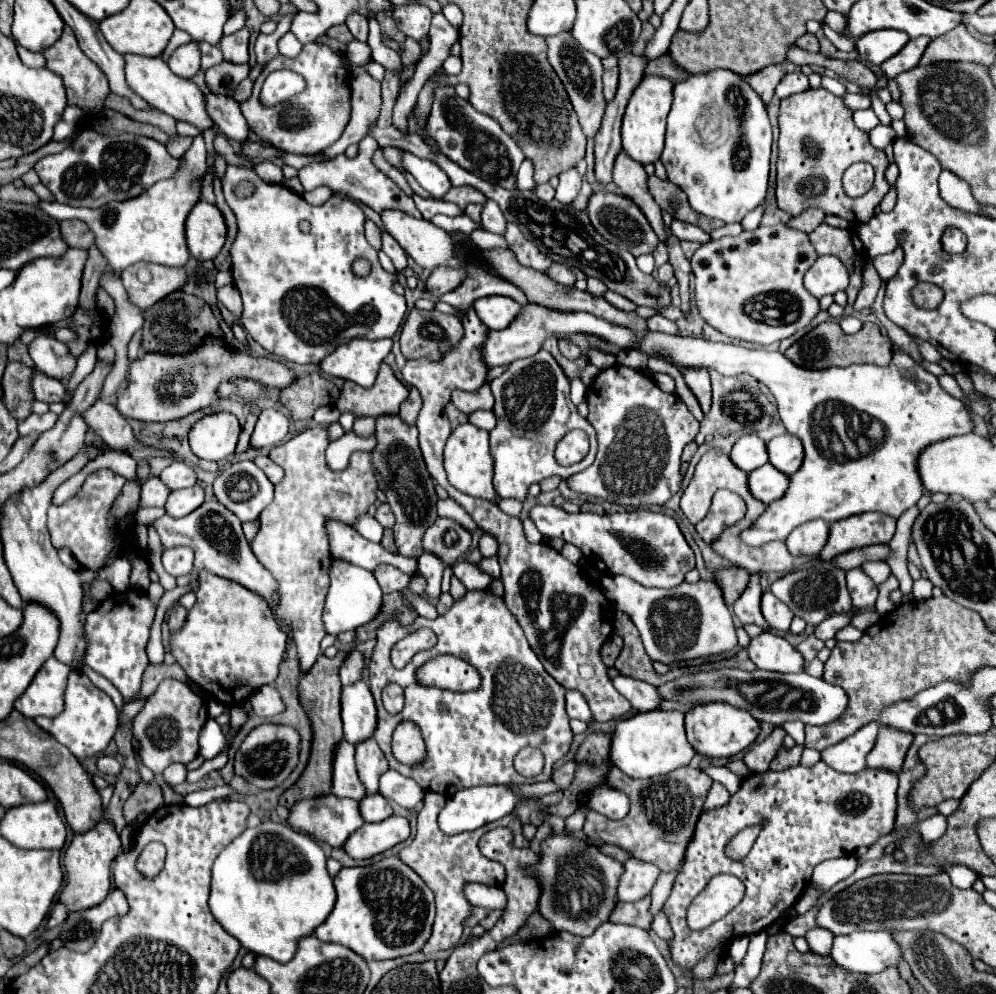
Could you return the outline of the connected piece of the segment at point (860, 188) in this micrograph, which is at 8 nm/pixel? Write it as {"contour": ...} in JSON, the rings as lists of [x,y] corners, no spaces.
{"contour":[[[866,162],[852,164],[844,172],[844,190],[852,198],[860,197],[868,192],[874,182],[874,169]]]}

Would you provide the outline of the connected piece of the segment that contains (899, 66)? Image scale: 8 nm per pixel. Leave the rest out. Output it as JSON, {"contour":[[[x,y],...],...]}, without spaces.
{"contour":[[[928,36],[912,38],[896,56],[892,56],[890,60],[886,60],[884,64],[881,64],[881,69],[884,70],[884,74],[886,74],[888,78],[896,78],[898,74],[908,72],[908,70],[912,70],[914,66],[918,66],[920,56],[924,54],[924,48],[926,48],[930,42],[932,42],[932,40],[928,40]]]}

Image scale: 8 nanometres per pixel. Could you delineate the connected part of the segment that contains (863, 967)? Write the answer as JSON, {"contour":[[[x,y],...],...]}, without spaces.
{"contour":[[[876,930],[836,936],[830,954],[848,972],[878,974],[888,966],[896,966],[902,950],[888,930]]]}

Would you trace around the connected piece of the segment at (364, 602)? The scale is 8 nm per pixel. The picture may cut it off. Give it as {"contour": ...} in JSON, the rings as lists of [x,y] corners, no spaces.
{"contour":[[[334,560],[330,568],[330,590],[326,596],[324,624],[328,634],[340,634],[346,630],[356,630],[362,624],[368,624],[382,608],[382,590],[372,572],[358,568],[348,562]]]}

